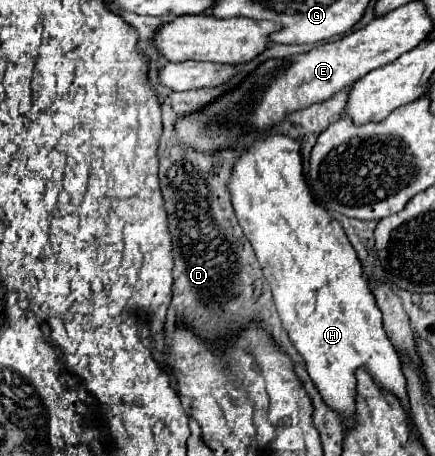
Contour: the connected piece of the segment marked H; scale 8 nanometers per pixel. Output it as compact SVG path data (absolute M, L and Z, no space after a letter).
M284 134L256 138L254 144L238 156L228 182L228 190L232 196L232 206L238 224L242 226L244 236L250 240L256 252L264 278L270 282L282 326L286 328L296 350L306 360L308 374L314 380L326 404L342 414L342 422L346 426L352 426L356 370L364 366L372 374L372 378L386 388L386 392L396 394L402 400L404 408L410 410L400 358L382 328L382 312L374 302L366 278L362 278L362 266L340 222L330 218L328 212L314 202L308 190L302 170L300 142Z

